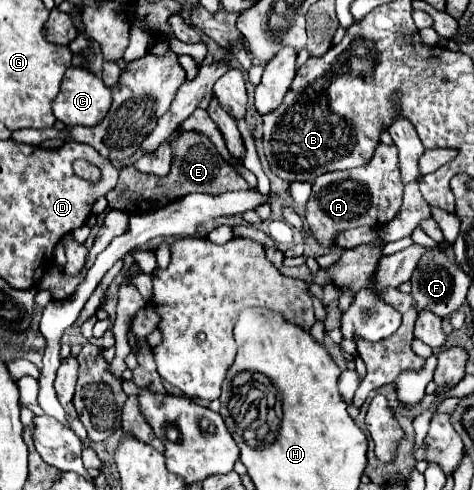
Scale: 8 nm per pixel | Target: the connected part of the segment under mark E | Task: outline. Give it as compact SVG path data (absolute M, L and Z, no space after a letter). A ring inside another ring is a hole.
M184 131L182 135L174 137L170 141L172 145L172 167L170 173L166 177L150 177L150 175L136 175L134 165L124 165L120 169L120 179L118 185L106 195L110 209L120 209L128 215L134 213L148 213L154 211L166 203L176 201L178 197L184 197L186 193L210 193L210 195L218 195L224 191L240 191L240 189L248 189L250 185L244 181L244 177L240 173L236 173L236 169L232 169L222 157L220 153L214 149L212 141L196 131Z

